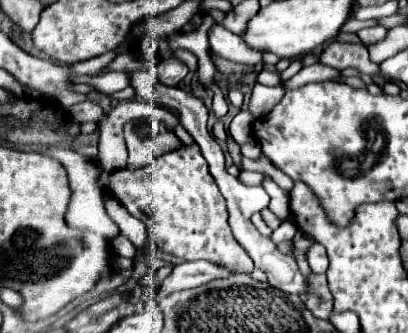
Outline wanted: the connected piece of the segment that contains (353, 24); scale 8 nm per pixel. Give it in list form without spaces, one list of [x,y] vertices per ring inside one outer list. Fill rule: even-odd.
[[[349,19],[344,26],[342,26],[340,30],[340,34],[343,33],[357,33],[359,30],[366,28],[366,27],[372,27],[376,26],[377,23],[374,19],[365,20],[365,21],[359,21],[356,19]]]

